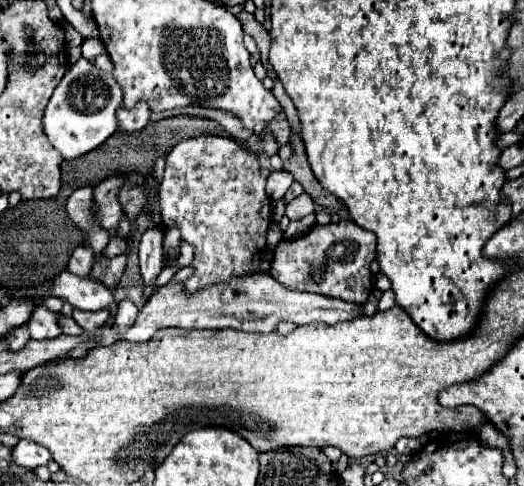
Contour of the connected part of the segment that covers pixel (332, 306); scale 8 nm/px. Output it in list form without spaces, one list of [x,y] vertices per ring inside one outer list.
[[[255,273],[253,277],[245,277],[245,281],[233,281],[233,285],[213,285],[213,289],[203,289],[197,297],[185,297],[181,293],[181,283],[169,281],[167,285],[155,289],[155,293],[147,299],[141,309],[135,325],[127,333],[109,331],[101,341],[93,341],[93,345],[85,345],[85,349],[75,349],[65,357],[83,357],[89,349],[97,345],[111,345],[119,339],[127,341],[147,341],[161,327],[181,327],[181,329],[239,329],[239,331],[275,331],[279,321],[293,321],[297,325],[303,323],[319,323],[333,327],[337,323],[353,321],[365,317],[361,305],[353,305],[341,299],[323,297],[315,293],[299,293],[289,291],[279,285],[269,273]]]

